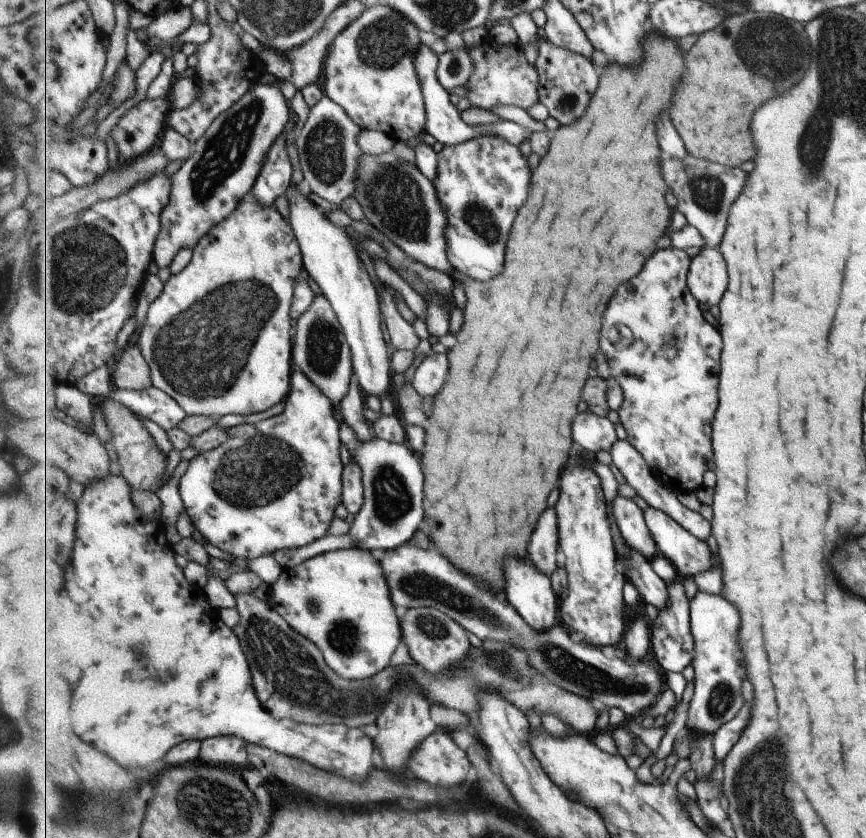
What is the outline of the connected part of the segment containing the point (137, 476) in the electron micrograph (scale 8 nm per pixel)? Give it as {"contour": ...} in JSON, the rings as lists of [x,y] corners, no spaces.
{"contour":[[[111,397],[103,398],[98,402],[104,415],[109,434],[113,436],[113,446],[117,450],[115,458],[121,463],[122,475],[135,490],[156,492],[167,482],[161,482],[161,477],[167,468],[167,454],[159,448],[158,441],[145,426],[144,420],[127,405],[113,400]]]}

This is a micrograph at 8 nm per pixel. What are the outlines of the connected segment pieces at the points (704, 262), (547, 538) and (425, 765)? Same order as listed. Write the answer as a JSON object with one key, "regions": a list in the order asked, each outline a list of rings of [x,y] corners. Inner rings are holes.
{"regions":[[[[703,247],[693,258],[688,285],[700,304],[719,305],[729,286],[726,256],[720,250]]],[[[549,508],[543,514],[543,520],[539,520],[539,528],[535,530],[535,536],[531,540],[529,548],[529,560],[533,564],[539,564],[547,576],[551,576],[557,570],[557,550],[559,550],[560,532],[557,509]]],[[[435,732],[435,736],[431,736],[431,740],[425,740],[425,744],[421,744],[415,752],[415,756],[411,758],[411,770],[415,772],[417,778],[433,784],[433,786],[441,786],[441,788],[457,788],[469,782],[469,770],[473,768],[467,754],[453,742],[453,738],[445,732]]]]}

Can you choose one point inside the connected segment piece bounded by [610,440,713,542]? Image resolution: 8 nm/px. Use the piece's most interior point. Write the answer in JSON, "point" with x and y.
{"point":[638,474]}

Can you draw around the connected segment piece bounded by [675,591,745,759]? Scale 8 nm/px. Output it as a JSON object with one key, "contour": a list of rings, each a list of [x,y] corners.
{"contour":[[[697,592],[695,597],[690,601],[690,623],[693,638],[695,638],[695,658],[693,658],[692,667],[694,669],[694,695],[690,700],[686,726],[677,736],[675,742],[675,754],[679,758],[690,758],[693,752],[693,744],[701,736],[713,736],[716,732],[730,720],[733,720],[739,714],[739,708],[743,708],[745,700],[741,696],[741,686],[743,678],[737,674],[741,660],[737,658],[739,654],[739,610],[729,604],[723,596],[719,594],[710,594],[706,592]]]}

